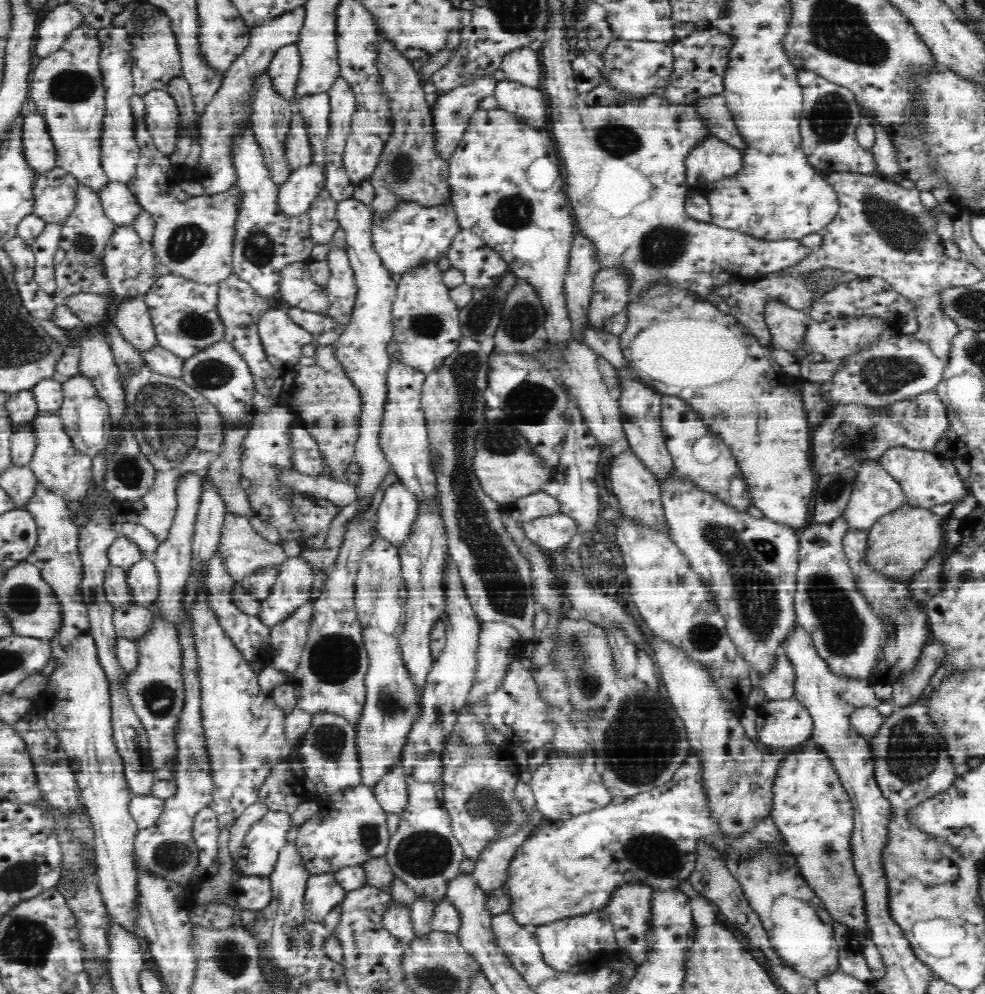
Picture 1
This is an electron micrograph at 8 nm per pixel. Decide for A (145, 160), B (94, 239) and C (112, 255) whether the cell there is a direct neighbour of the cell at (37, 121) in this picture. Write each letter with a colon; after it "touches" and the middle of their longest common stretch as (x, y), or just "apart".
A: apart
B: apart
C: apart

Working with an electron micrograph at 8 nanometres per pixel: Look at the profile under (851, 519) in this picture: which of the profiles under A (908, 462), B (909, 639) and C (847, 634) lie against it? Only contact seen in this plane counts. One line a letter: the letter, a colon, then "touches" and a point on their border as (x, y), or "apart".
A: touches (895, 479)
B: touches (858, 529)
C: touches (844, 522)

